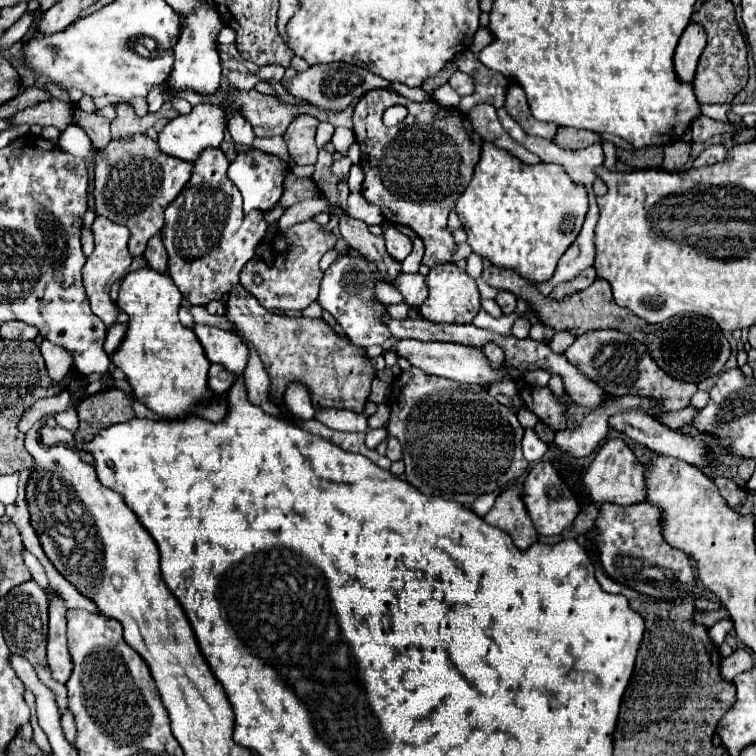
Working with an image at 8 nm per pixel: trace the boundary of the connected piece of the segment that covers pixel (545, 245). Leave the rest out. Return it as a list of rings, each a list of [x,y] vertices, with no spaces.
[[[485,142],[481,148],[481,160],[475,166],[473,180],[455,204],[455,212],[469,236],[471,248],[489,258],[495,266],[513,268],[531,282],[545,282],[553,276],[557,260],[573,244],[581,232],[587,214],[587,190],[583,184],[575,184],[561,166],[555,164],[523,164],[511,152]]]

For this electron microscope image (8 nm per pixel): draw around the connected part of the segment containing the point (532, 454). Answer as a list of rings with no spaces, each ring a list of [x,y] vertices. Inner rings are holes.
[[[527,428],[525,430],[525,436],[523,436],[523,456],[527,462],[539,462],[543,458],[543,454],[547,452],[547,444],[543,440],[537,438],[537,434]]]

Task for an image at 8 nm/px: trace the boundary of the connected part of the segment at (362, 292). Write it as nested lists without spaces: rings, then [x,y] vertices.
[[[339,254],[337,260],[325,270],[323,282],[321,282],[321,292],[317,302],[321,308],[325,308],[343,328],[347,338],[357,344],[357,346],[373,346],[373,344],[389,344],[391,342],[391,332],[387,330],[387,306],[377,298],[375,294],[375,284],[381,282],[379,270],[375,270],[375,264],[363,258],[361,254]]]

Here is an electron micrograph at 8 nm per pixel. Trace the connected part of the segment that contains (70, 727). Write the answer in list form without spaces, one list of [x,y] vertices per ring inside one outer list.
[[[67,708],[65,714],[61,716],[61,728],[63,728],[67,740],[73,742],[73,738],[75,738],[75,722],[73,722],[73,714],[69,712],[69,708]]]

